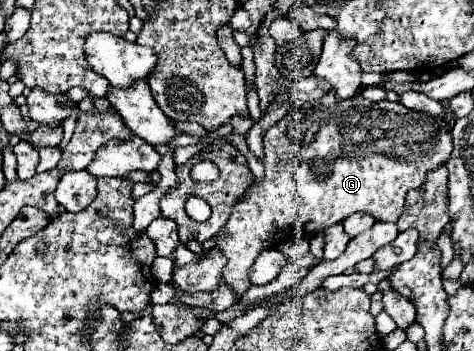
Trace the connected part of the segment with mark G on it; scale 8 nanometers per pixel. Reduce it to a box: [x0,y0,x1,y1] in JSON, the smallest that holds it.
[214,93,452,299]

